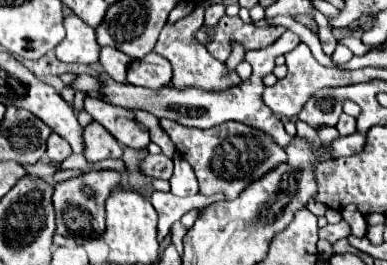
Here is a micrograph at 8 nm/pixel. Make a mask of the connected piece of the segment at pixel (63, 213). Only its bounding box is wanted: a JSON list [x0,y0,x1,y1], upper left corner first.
[53,171,121,245]

